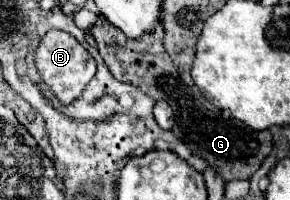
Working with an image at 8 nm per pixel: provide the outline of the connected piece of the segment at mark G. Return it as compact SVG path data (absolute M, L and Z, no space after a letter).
M98 16L96 24L86 32L96 38L100 56L104 58L108 70L116 80L136 86L154 100L166 100L174 108L176 112L176 122L172 128L174 136L182 140L192 150L192 154L204 158L210 168L216 168L216 172L220 172L224 182L250 180L258 172L264 158L274 148L272 134L268 130L254 132L234 118L216 114L216 108L206 106L204 98L194 98L192 94L188 94L186 86L182 86L180 82L178 70L174 68L168 52L162 46L162 36L146 32L144 38L132 40L124 36L124 32L120 32L116 26L112 26L104 16Z

